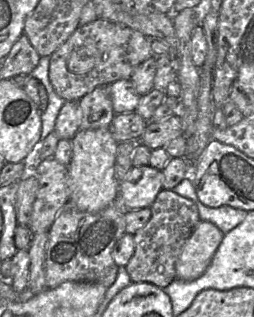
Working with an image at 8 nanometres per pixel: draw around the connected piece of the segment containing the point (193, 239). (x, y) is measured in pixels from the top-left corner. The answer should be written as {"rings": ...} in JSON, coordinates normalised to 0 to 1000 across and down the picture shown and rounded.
{"rings":[[[787,694],[693,823],[693,877],[732,890],[783,877],[827,836],[878,748],[854,713]]]}

